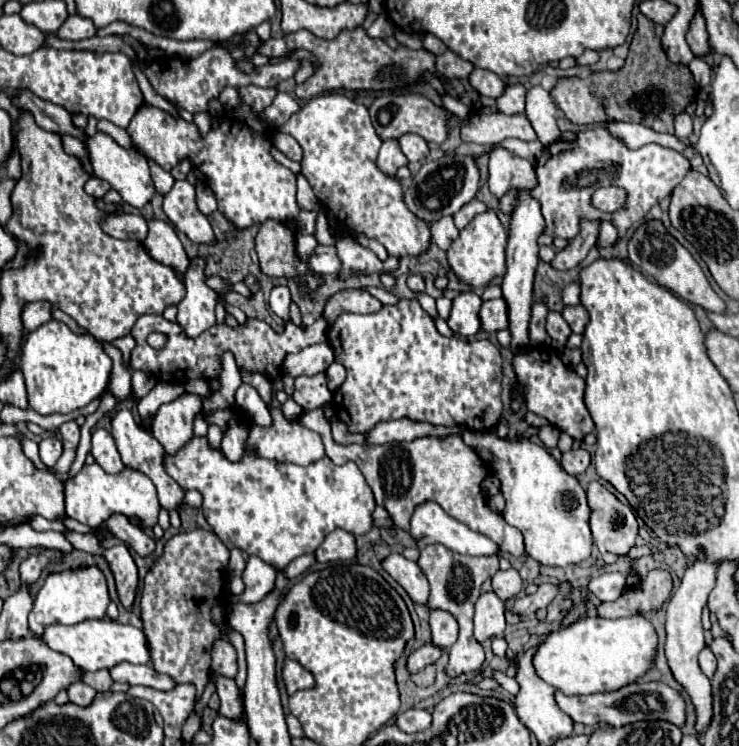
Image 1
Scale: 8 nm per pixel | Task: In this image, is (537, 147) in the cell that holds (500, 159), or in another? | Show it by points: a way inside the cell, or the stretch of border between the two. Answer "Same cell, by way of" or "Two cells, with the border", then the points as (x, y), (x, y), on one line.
Two cells, with the border (489, 155), (491, 150), (495, 150), (495, 148), (506, 148), (512, 154), (536, 164)

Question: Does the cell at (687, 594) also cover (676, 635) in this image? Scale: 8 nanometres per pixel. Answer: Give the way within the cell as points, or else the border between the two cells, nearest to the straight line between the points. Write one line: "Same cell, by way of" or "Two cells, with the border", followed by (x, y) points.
Same cell, by way of (673, 631)

